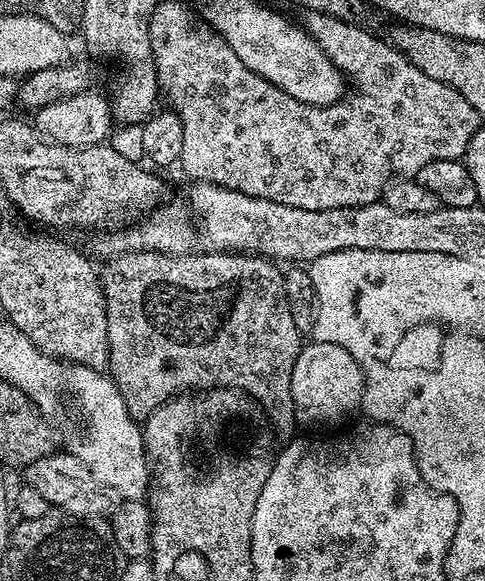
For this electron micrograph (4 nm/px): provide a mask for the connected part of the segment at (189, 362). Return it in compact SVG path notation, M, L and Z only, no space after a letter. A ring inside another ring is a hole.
M136 251L134 253L119 253L107 264L101 267L101 278L104 297L107 299L108 313L108 361L109 374L115 380L116 387L119 388L121 397L129 409L132 419L145 421L162 403L167 403L177 395L190 392L192 389L234 389L252 399L259 404L264 416L270 421L276 432L296 430L295 410L293 409L293 393L291 392L291 378L293 377L293 365L299 356L301 338L299 339L299 329L295 325L295 319L291 316L291 311L287 305L287 297L283 287L283 275L278 271L276 264L270 258L260 257L255 253L196 253L193 255L162 255L156 251ZM159 315L179 315L179 327L191 327L191 319L195 315L207 315L211 319L211 347L207 351L195 351L195 347L187 347L187 343L179 343L179 339L167 339L167 331L159 335Z

